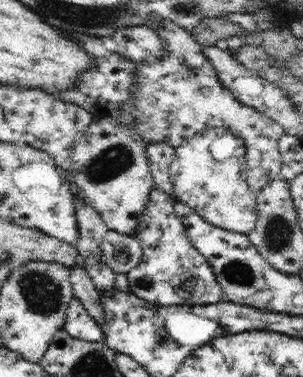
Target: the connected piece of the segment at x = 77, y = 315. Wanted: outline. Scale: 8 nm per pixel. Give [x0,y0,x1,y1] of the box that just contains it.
[63,298,104,343]

